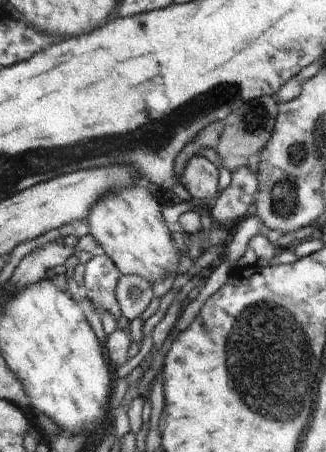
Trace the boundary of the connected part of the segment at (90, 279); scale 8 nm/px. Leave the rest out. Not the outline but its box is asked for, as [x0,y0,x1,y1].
[82,254,122,321]

